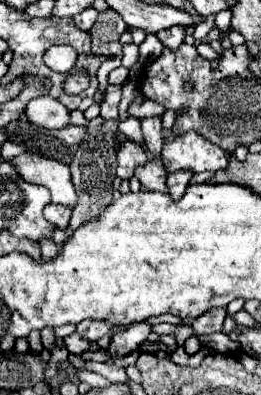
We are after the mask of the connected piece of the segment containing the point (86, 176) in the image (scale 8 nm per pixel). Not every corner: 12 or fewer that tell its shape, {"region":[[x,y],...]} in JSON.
{"region":[[89,124],[71,164],[77,204],[59,250],[113,202],[117,124]]}

